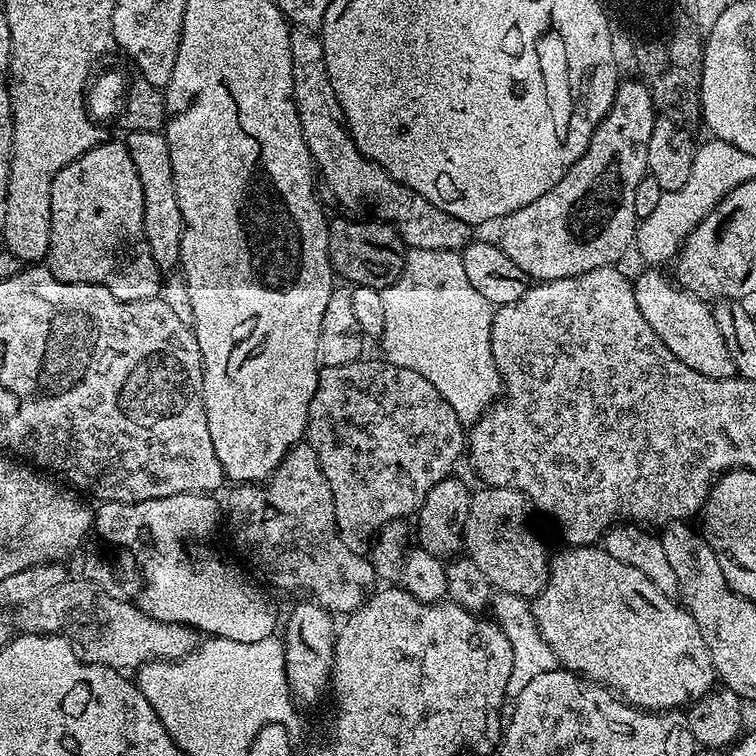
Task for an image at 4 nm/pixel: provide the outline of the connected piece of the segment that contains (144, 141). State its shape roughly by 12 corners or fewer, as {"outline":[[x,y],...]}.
{"outline":[[128,132],[144,233],[162,270],[180,263],[182,214],[160,132]]}

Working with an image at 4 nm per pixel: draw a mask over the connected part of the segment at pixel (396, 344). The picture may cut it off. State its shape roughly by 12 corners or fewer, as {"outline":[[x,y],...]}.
{"outline":[[411,249],[383,359],[465,422],[502,392],[494,308],[461,253]]}

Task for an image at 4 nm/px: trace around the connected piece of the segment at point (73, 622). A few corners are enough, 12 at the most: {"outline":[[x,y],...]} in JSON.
{"outline":[[66,579],[15,616],[81,660],[181,660],[193,629]]}

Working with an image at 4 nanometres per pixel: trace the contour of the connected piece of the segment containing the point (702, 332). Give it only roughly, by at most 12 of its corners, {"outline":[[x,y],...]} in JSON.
{"outline":[[660,270],[635,277],[638,308],[690,370],[736,367],[709,301]]}

